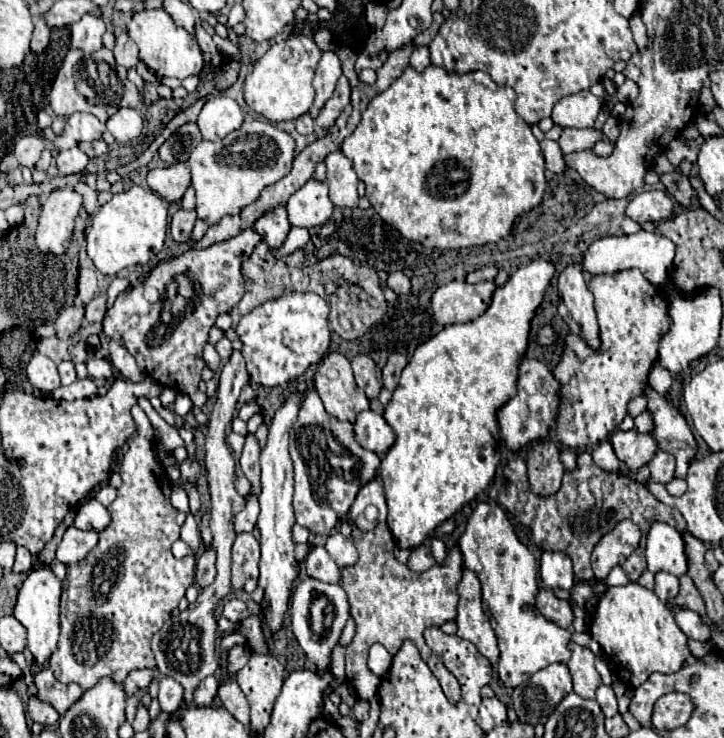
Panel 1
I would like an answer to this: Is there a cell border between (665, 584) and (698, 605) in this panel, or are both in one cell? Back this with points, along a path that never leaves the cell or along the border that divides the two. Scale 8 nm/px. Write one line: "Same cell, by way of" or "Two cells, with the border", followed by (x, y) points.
Two cells, with the border (666, 604), (668, 601), (671, 601), (674, 597), (676, 597), (676, 595), (678, 594), (679, 578)

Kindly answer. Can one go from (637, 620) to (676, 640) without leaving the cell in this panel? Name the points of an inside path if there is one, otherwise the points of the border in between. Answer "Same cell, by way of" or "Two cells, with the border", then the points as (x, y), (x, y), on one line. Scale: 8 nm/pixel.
Same cell, by way of (664, 652)

